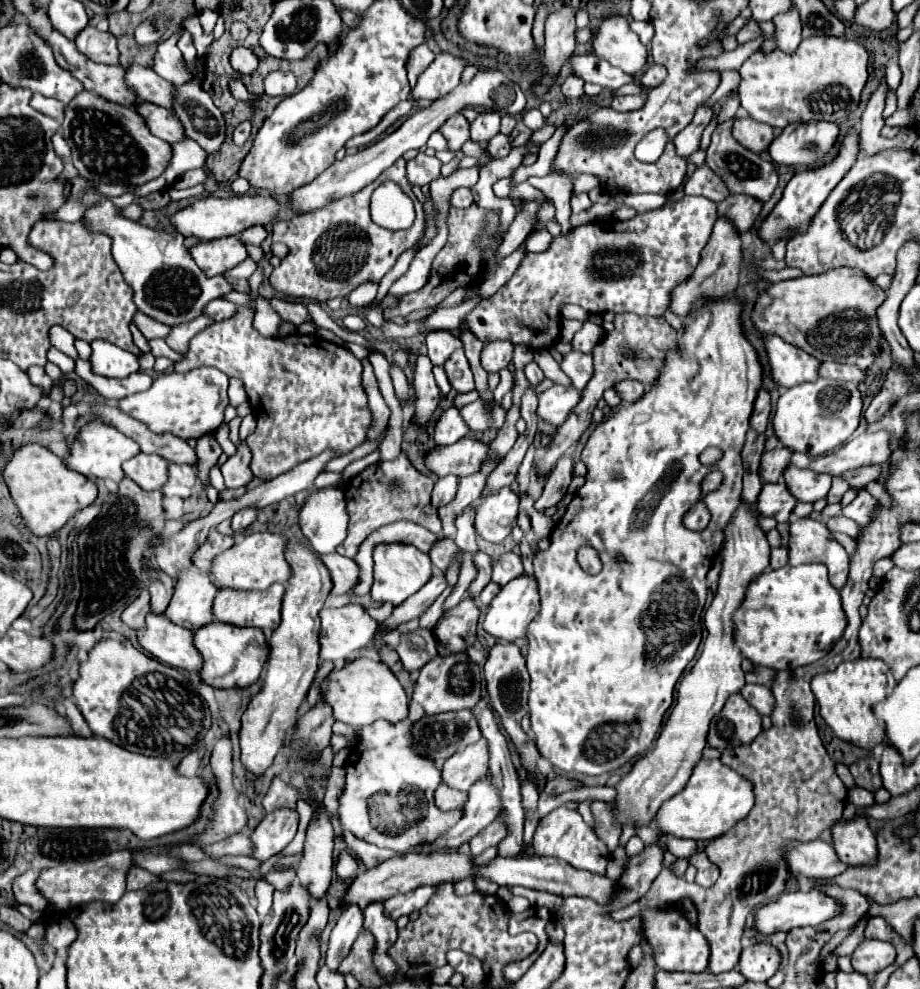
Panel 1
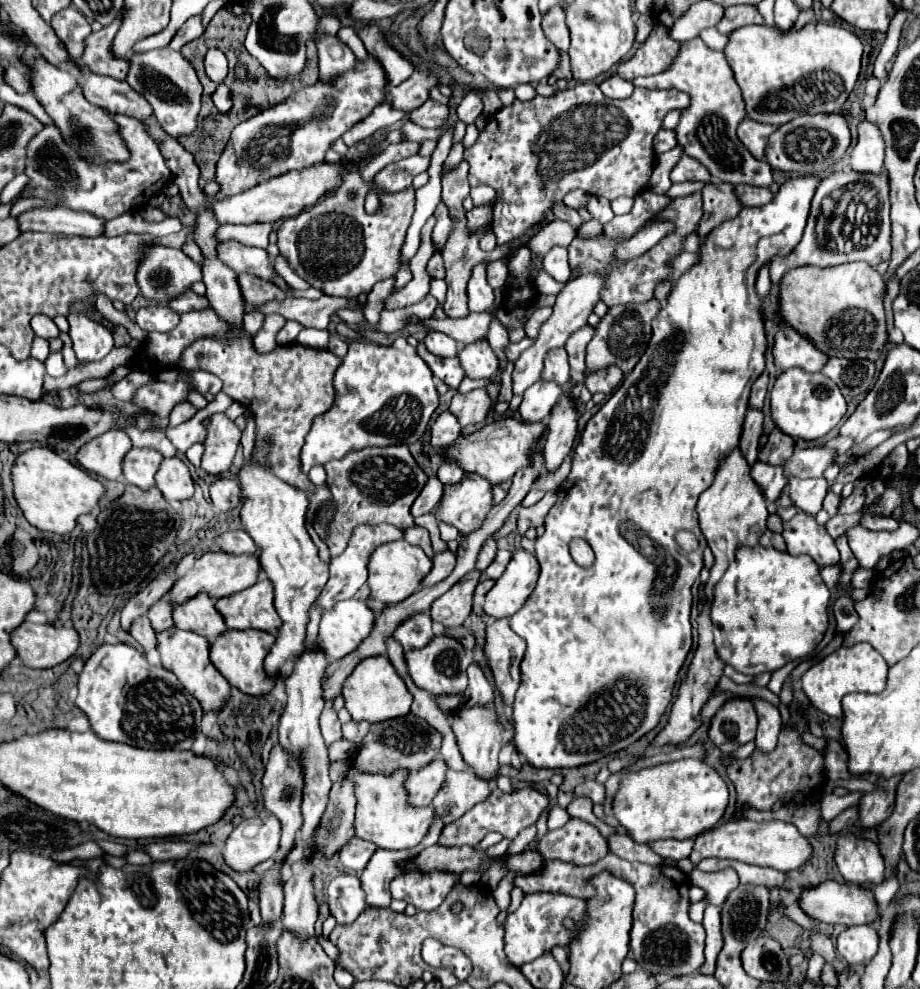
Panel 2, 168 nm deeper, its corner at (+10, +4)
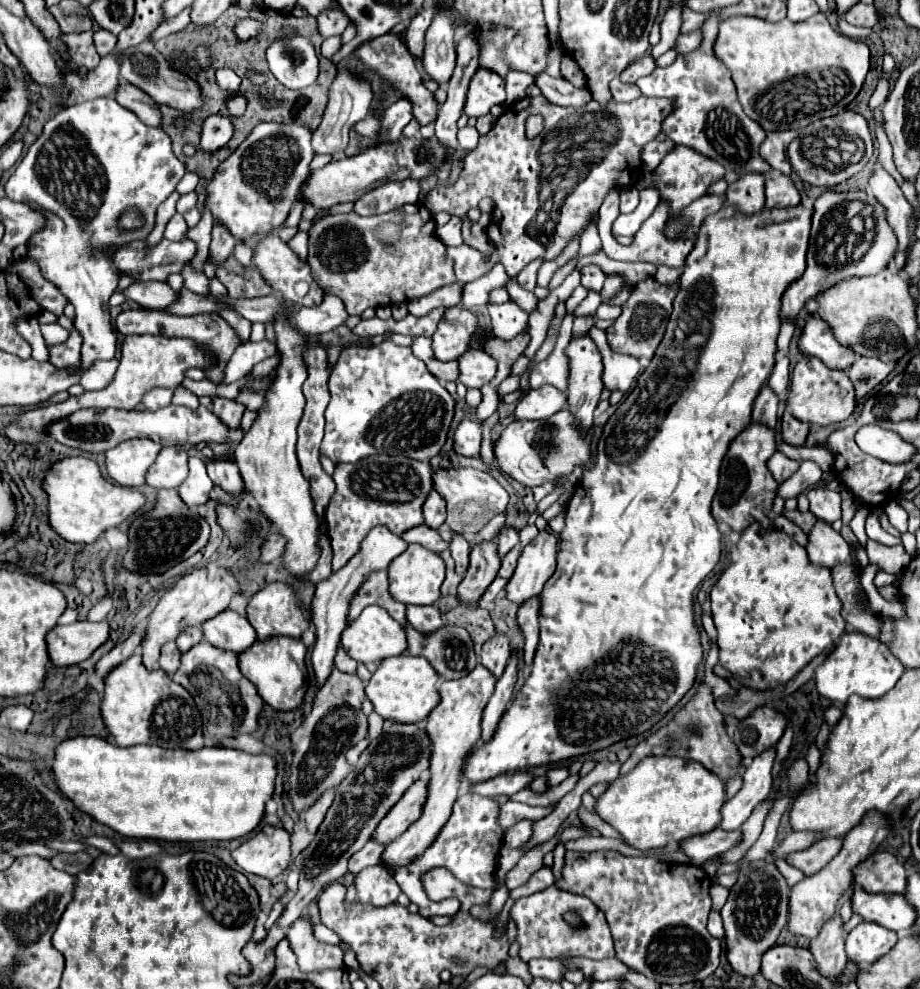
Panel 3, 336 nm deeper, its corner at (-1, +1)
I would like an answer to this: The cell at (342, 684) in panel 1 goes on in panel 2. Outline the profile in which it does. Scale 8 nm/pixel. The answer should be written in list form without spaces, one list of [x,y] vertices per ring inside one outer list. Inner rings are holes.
[[[372,656],[372,658],[362,660],[358,668],[354,668],[352,676],[346,680],[342,694],[346,700],[348,712],[358,722],[360,720],[384,722],[390,718],[406,716],[412,704],[412,694],[408,692],[404,680],[400,678],[400,674],[396,672],[396,668],[392,666],[392,662],[386,656]]]

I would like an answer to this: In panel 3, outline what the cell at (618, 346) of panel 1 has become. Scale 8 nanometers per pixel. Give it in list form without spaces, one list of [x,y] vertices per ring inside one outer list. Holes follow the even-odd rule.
[[[645,279],[633,287],[631,297],[623,305],[623,313],[607,329],[607,343],[615,353],[633,355],[637,359],[651,359],[657,345],[663,339],[667,319],[671,315],[671,303],[677,295],[677,285],[659,285],[655,279]]]

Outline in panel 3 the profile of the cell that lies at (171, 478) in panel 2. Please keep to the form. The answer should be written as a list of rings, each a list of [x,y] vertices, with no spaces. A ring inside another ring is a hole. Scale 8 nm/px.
[[[189,457],[189,477],[177,489],[183,503],[189,507],[205,505],[211,489],[213,489],[213,481],[207,475],[205,463],[199,457]]]

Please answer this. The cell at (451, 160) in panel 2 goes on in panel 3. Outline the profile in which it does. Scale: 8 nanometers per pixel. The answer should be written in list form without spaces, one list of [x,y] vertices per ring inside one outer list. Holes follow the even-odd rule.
[[[465,127],[465,129],[459,129],[459,147],[463,151],[473,151],[477,147],[477,139],[479,139],[479,133],[475,127]]]

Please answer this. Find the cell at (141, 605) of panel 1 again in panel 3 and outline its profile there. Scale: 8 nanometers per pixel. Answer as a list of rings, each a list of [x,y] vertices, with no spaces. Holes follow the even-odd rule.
[[[165,643],[165,647],[161,649],[161,659],[159,659],[159,665],[165,673],[173,673],[177,667],[179,667],[179,651],[177,651],[177,645],[175,643]]]

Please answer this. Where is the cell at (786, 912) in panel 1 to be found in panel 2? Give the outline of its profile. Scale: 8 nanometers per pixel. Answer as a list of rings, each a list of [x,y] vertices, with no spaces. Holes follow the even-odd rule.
[[[826,880],[820,886],[808,888],[800,898],[800,908],[820,922],[828,924],[842,924],[842,926],[856,926],[856,924],[874,924],[880,920],[878,904],[874,898],[874,892],[862,888],[860,884],[846,884],[846,882],[834,882]]]

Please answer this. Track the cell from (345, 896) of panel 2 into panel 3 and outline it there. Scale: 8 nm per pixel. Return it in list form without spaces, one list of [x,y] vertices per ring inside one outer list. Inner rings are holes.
[[[375,865],[363,869],[359,875],[353,879],[355,889],[357,889],[357,899],[365,905],[373,907],[385,907],[397,901],[401,889],[393,881],[393,877],[385,871],[385,867]]]

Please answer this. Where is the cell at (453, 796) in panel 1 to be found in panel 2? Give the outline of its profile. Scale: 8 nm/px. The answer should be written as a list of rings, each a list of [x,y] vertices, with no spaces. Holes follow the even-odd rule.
[[[446,772],[446,780],[438,790],[432,806],[438,808],[438,814],[444,822],[450,822],[462,812],[470,810],[474,804],[486,800],[490,794],[488,780],[476,776],[474,772]]]

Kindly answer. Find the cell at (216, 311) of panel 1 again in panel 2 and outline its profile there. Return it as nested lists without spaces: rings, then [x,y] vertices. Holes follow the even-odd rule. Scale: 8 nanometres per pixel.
[[[192,290],[180,294],[180,296],[174,296],[168,300],[168,308],[172,308],[174,312],[178,314],[184,314],[184,312],[190,312],[194,308],[206,308],[208,306],[208,300],[206,296],[198,296],[194,294]]]

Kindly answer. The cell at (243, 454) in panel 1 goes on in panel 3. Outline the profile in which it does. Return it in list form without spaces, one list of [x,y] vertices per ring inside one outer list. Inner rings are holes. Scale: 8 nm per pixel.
[[[213,397],[213,407],[211,407],[211,411],[213,411],[221,421],[225,421],[225,425],[229,425],[229,427],[239,427],[245,407],[239,405],[239,403],[235,403],[233,399]]]

